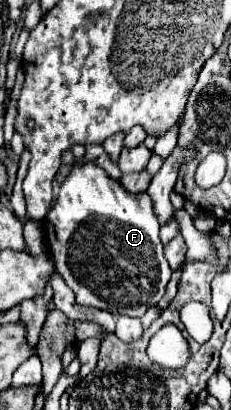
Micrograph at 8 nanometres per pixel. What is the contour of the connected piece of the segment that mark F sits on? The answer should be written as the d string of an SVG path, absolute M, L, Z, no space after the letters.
M94 162L72 164L72 170L60 186L58 200L46 218L46 240L56 260L56 268L64 282L74 290L78 304L108 310L112 314L144 316L144 312L158 304L166 292L172 270L164 258L158 218L150 194L130 194L118 180L110 178L100 166L94 166Z

